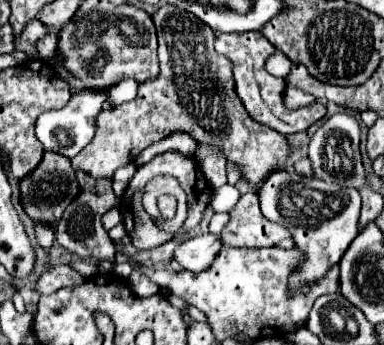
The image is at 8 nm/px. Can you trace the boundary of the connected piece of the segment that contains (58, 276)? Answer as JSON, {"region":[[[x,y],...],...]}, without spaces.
{"region":[[[59,265],[43,273],[41,279],[37,281],[37,287],[43,295],[51,295],[63,287],[79,287],[83,283],[85,283],[85,277],[79,271],[75,271],[69,265]]]}

